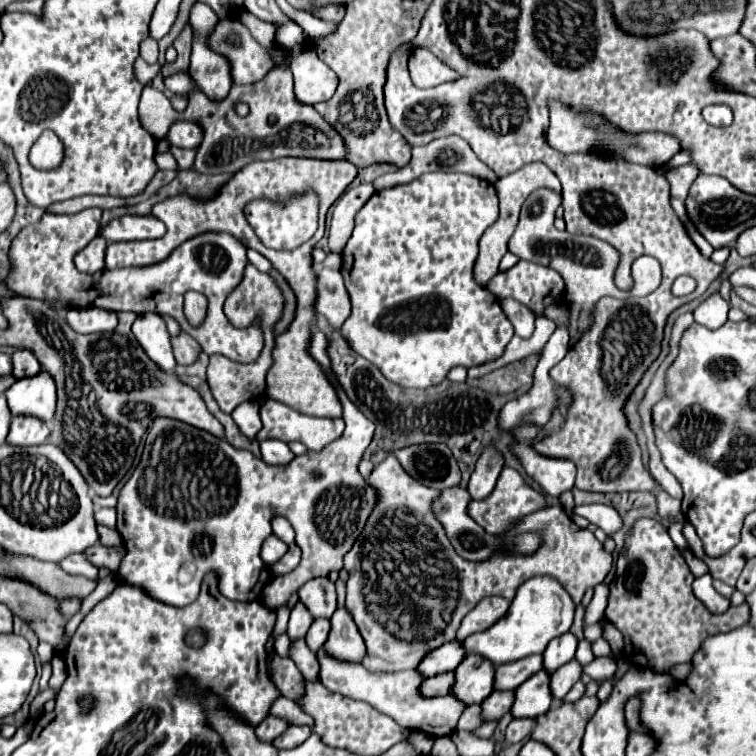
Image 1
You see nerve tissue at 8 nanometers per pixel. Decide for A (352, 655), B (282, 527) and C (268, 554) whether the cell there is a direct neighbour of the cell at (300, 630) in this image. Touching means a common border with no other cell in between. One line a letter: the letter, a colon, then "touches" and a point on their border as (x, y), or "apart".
A: apart
B: apart
C: apart

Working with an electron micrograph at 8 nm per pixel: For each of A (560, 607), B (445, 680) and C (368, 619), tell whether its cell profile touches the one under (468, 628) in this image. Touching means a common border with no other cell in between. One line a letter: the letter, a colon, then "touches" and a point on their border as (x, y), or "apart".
A: touches (490, 626)
B: apart
C: touches (475, 606)

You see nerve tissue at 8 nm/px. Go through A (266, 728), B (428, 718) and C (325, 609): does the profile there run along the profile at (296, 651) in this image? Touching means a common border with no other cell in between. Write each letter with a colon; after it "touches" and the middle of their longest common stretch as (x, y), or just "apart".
A: apart
B: touches (319, 667)
C: apart

